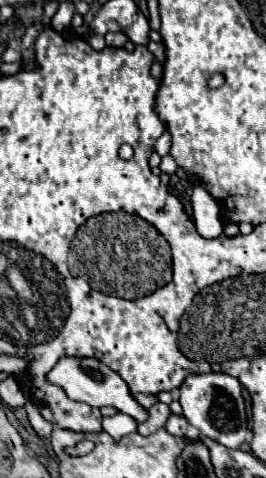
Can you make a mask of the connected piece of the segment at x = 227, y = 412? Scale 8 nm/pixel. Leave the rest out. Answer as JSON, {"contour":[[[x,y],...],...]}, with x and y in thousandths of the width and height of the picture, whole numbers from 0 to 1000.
{"contour":[[[842,780],[707,785],[677,805],[677,847],[707,885],[722,885],[767,914],[812,918],[857,939],[895,939],[925,923],[925,847],[910,831],[910,805],[887,789]]]}

